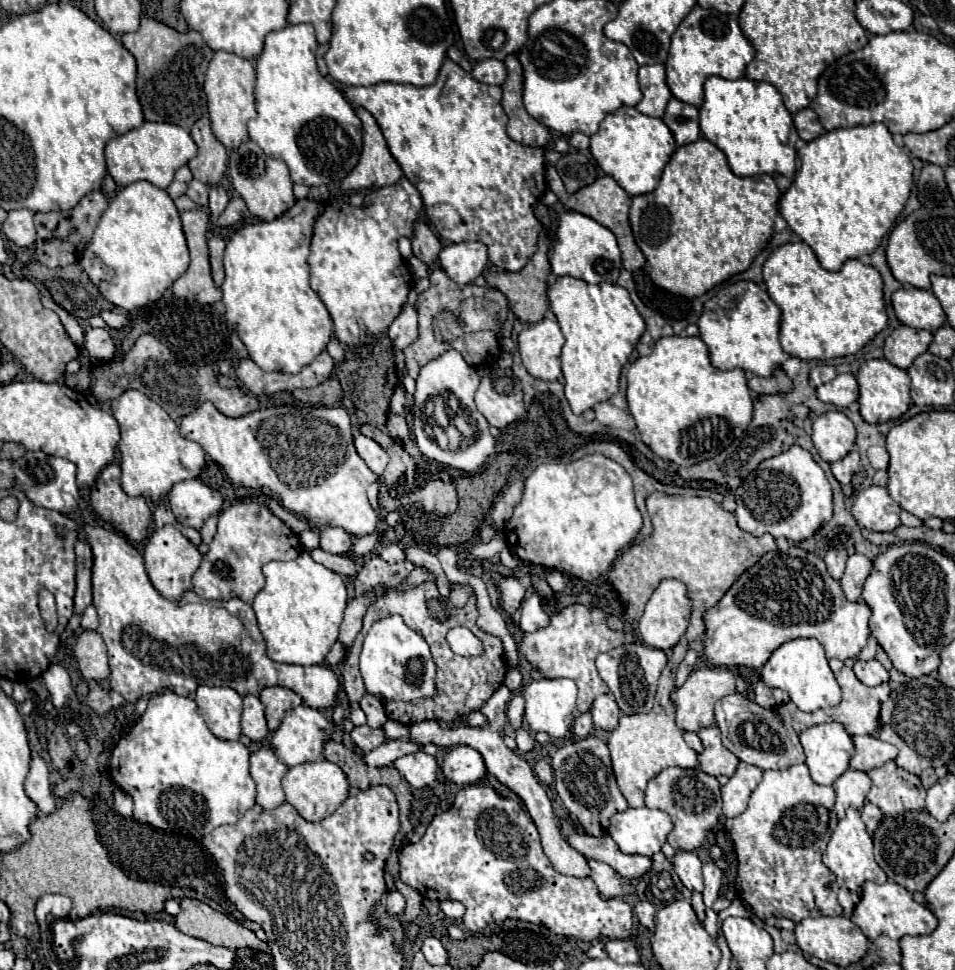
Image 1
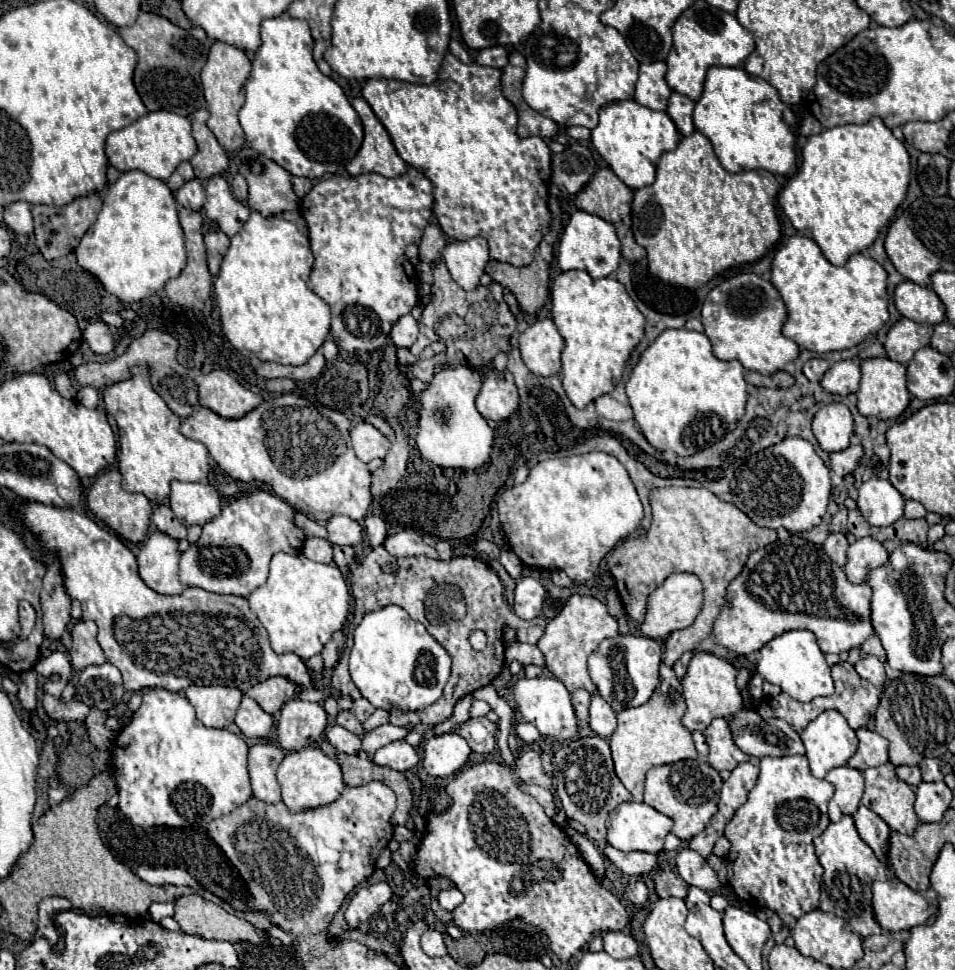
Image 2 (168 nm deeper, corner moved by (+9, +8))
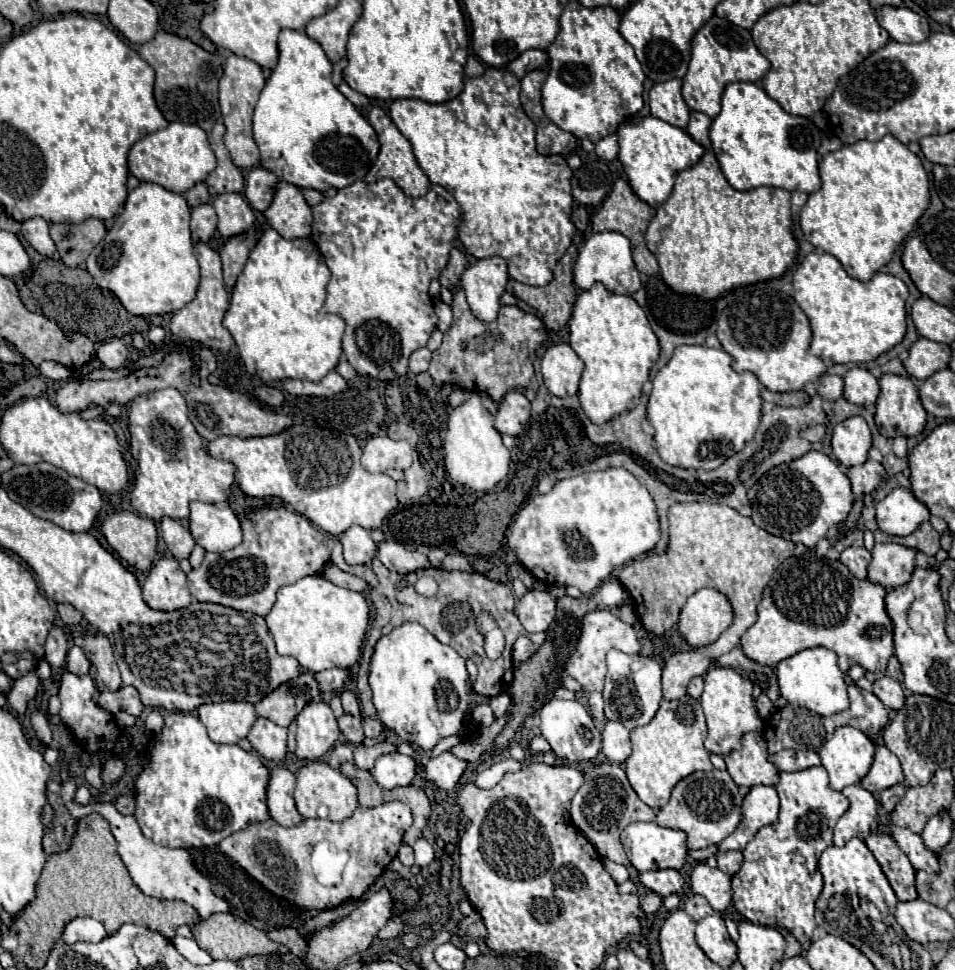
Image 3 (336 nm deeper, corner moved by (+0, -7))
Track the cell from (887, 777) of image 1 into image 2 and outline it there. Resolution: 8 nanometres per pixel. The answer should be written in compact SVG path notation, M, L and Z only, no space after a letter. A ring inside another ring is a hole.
M893 763L869 767L865 775L865 793L861 803L875 811L891 829L899 833L913 833L919 819L913 809L913 789L897 777Z

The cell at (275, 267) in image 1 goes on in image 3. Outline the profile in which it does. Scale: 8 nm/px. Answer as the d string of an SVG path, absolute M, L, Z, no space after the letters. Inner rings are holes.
M272 228L264 232L262 240L248 256L244 272L240 274L234 286L230 308L222 322L224 328L232 334L240 358L250 374L260 376L264 382L286 380L286 378L318 382L338 366L338 360L342 356L342 336L346 324L340 316L326 314L322 310L326 300L328 280L330 280L330 270L324 262L324 256L318 252L318 246L310 238L286 240Z

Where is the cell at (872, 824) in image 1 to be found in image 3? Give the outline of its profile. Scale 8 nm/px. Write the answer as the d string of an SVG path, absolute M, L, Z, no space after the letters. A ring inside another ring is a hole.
M872 832L866 838L866 846L870 848L874 858L882 866L882 872L886 874L898 900L900 902L916 900L918 898L916 886L914 886L916 872L914 872L914 868L910 868L910 860L906 860L906 854L898 848L898 844L894 844L894 840L890 836Z

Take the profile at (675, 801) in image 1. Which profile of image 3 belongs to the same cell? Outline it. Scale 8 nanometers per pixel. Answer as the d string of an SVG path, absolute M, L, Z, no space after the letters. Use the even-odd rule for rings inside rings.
M710 770L710 772L694 772L680 780L672 790L672 798L658 812L658 824L664 828L676 828L688 834L688 848L708 848L712 844L720 844L726 836L730 836L742 820L742 796L738 792L736 782L730 778L726 770Z

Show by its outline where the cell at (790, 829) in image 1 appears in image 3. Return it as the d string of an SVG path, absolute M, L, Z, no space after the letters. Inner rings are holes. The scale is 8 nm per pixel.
M814 766L800 772L780 772L780 782L776 784L780 796L780 816L776 824L762 828L750 844L744 848L742 868L732 876L734 888L734 908L752 924L758 926L776 926L786 928L800 942L812 940L812 932L816 928L814 920L814 902L822 892L822 874L818 872L818 856L832 846L832 830L838 818L848 810L850 800L830 788L828 772L824 766Z

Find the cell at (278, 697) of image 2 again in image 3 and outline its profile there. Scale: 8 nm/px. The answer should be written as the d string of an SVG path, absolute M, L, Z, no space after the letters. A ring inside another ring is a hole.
M290 682L278 686L274 692L264 696L256 704L256 712L262 718L272 720L278 726L290 726L294 716L310 701L310 694L304 692L301 695L294 696L290 690Z

